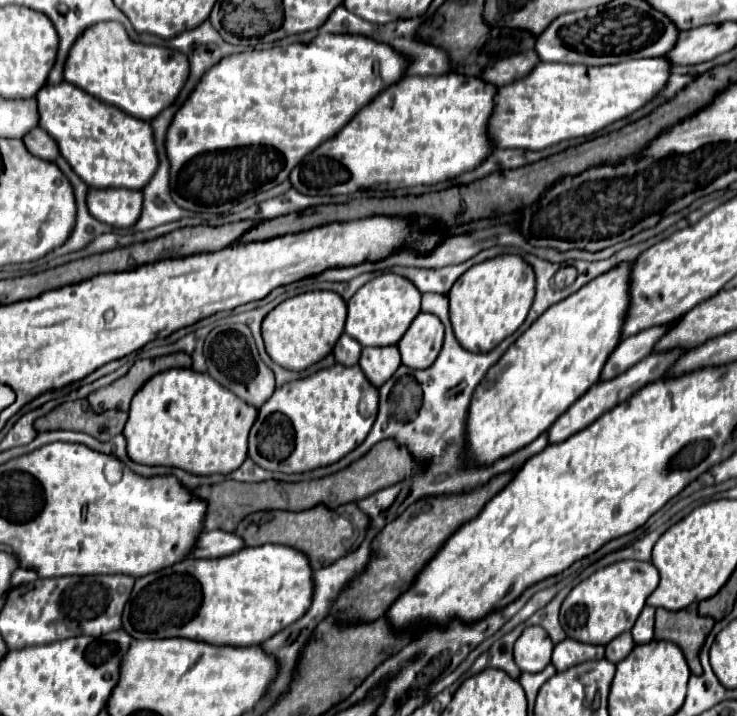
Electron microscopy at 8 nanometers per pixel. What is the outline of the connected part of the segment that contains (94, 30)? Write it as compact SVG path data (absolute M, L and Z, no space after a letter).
M99 22L85 28L77 42L73 42L65 60L63 80L77 84L91 96L97 96L97 100L105 100L105 104L113 104L131 116L151 120L177 98L185 84L185 72L189 72L189 60L181 52L133 42L123 24Z

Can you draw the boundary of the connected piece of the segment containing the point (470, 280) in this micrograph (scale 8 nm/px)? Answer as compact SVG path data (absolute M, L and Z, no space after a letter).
M497 256L469 268L449 290L449 320L457 342L469 352L489 352L525 320L535 298L535 276L521 256Z

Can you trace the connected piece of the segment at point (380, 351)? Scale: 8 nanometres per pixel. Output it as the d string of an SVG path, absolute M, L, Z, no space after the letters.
M397 346L393 348L365 348L359 358L359 366L365 378L375 386L383 386L395 370L401 366L401 356Z

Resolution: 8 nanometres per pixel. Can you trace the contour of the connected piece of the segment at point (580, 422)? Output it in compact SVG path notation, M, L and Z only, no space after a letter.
M671 350L671 352L663 352L663 354L649 354L647 358L643 358L643 360L637 362L635 366L631 366L627 372L619 374L615 380L599 382L599 384L595 384L593 388L589 388L567 412L561 414L559 420L547 430L547 440L549 440L549 444L565 442L569 436L573 436L573 434L577 434L579 430L583 430L583 428L587 428L589 424L593 424L601 414L605 414L607 410L615 408L617 404L625 402L629 396L633 396L633 394L635 394L639 388L643 388L645 384L649 384L649 382L653 382L653 380L659 380L659 378L667 372L667 368L669 368L679 356L683 356L683 354L685 354L685 350Z

